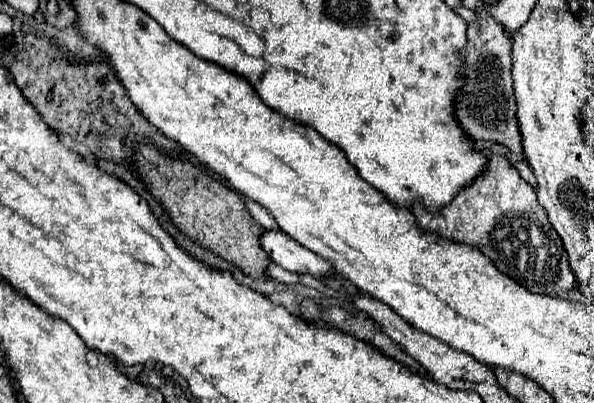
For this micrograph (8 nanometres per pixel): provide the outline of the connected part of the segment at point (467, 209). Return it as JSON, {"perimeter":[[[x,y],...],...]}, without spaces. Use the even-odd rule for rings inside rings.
{"perimeter":[[[481,149],[481,153],[487,159],[487,169],[475,177],[473,183],[457,191],[453,201],[441,207],[439,213],[429,213],[421,203],[411,207],[419,227],[435,231],[445,239],[477,247],[501,273],[531,293],[553,295],[557,291],[573,289],[575,275],[567,263],[561,237],[551,227],[545,209],[539,205],[535,189],[521,179],[505,155],[497,155],[491,149]]]}

